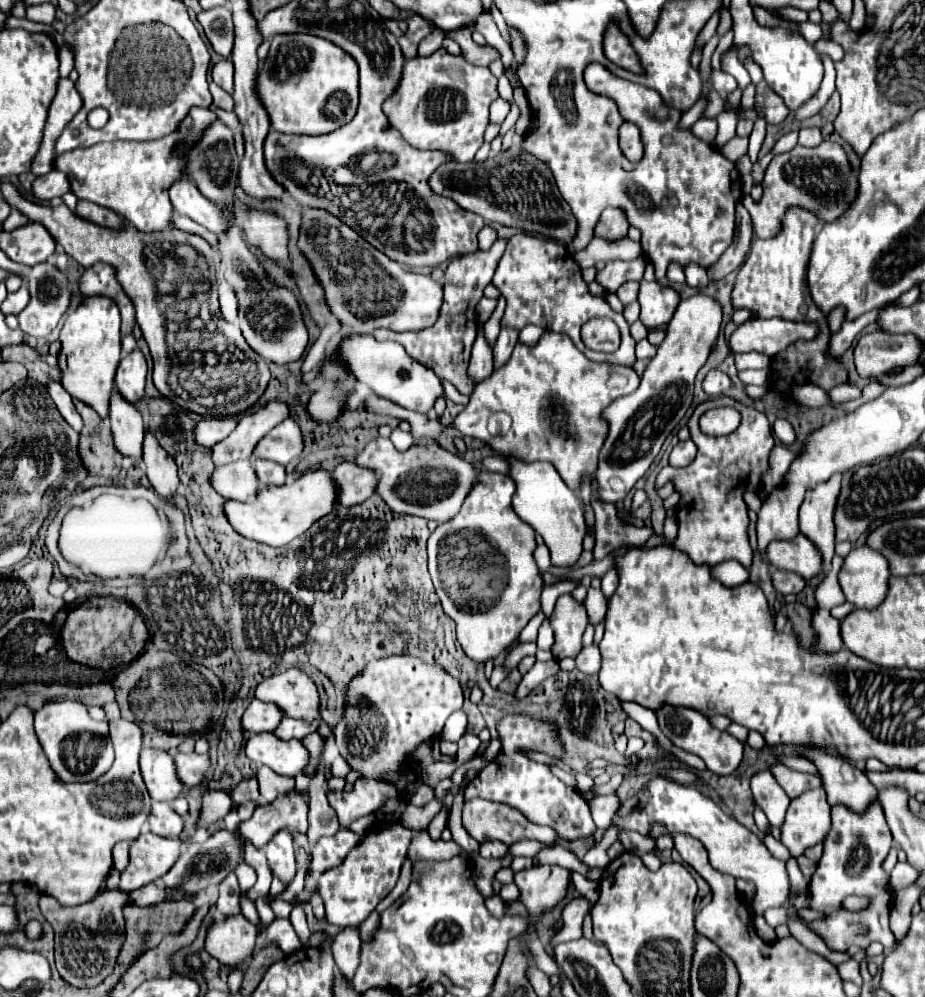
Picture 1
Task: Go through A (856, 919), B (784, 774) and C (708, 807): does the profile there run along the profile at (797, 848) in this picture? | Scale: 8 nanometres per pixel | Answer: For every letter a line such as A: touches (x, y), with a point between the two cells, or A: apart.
A: touches (831, 825)
B: touches (806, 791)
C: touches (785, 847)

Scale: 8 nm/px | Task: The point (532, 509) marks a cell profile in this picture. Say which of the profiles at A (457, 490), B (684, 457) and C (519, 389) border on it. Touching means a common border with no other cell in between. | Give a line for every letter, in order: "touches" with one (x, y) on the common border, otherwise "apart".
A: apart
B: apart
C: touches (547, 461)

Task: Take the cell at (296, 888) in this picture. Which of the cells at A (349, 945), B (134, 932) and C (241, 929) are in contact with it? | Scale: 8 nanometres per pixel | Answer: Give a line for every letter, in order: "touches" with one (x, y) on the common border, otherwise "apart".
A: apart
B: apart
C: apart

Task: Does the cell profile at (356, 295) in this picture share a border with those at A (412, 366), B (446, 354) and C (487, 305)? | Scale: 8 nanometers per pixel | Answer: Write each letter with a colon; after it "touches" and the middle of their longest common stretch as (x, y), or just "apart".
A: touches (361, 332)
B: touches (418, 329)
C: apart

